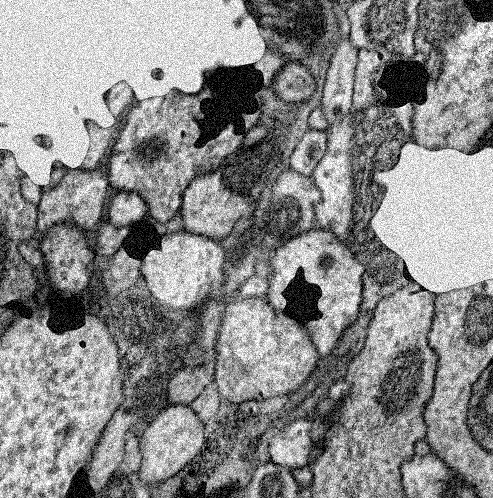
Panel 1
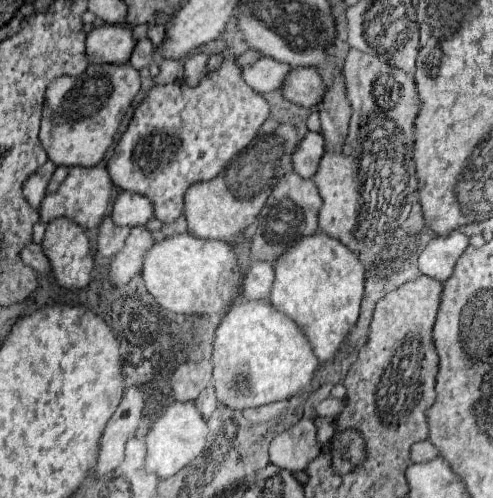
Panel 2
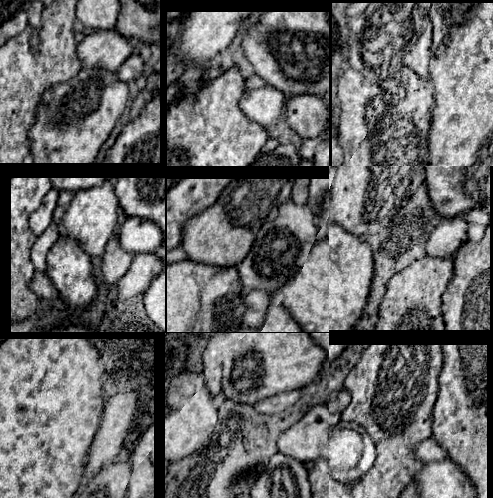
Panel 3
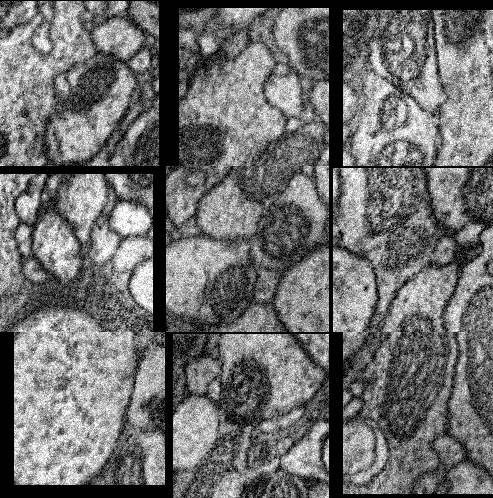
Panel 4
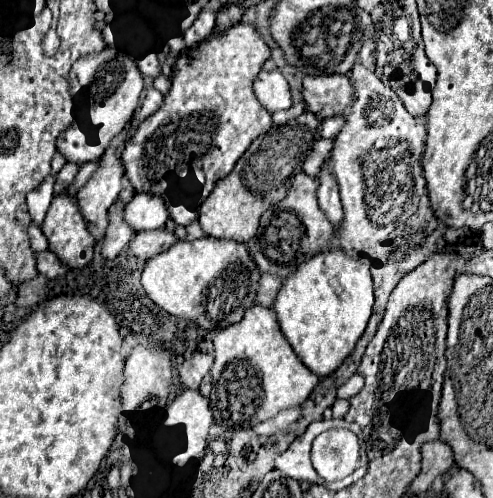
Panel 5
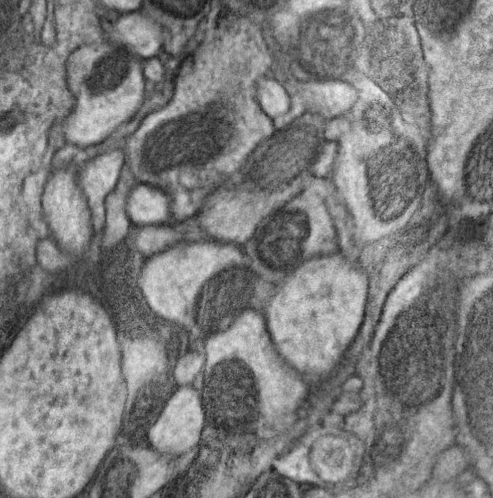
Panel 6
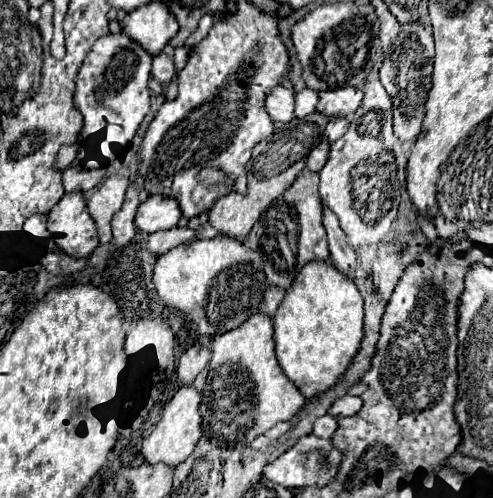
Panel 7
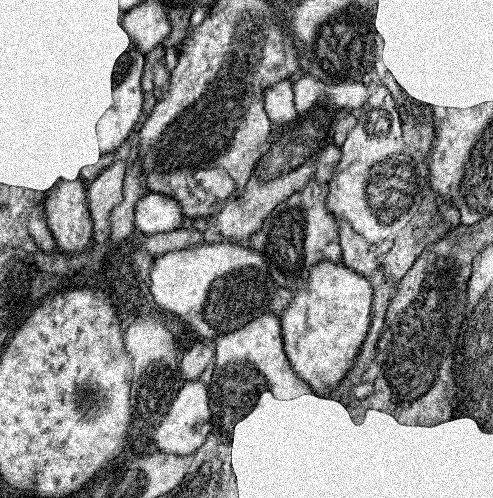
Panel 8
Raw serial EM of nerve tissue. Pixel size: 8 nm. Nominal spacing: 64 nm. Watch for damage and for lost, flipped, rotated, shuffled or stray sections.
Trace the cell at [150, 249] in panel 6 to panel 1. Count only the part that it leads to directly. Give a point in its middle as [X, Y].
[124, 270]

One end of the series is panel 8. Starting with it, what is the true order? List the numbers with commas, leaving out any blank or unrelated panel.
8, 7, 6, 5, 4, 3, 2, 1

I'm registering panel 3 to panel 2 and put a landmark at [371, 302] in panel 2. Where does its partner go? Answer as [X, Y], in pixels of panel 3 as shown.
[376, 286]

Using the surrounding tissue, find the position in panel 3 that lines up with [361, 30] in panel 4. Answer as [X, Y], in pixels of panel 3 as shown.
[343, 37]

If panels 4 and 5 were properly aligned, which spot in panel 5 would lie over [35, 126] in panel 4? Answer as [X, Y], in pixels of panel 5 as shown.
[41, 126]

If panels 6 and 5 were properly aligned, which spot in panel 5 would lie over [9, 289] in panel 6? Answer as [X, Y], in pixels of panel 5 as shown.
[9, 293]

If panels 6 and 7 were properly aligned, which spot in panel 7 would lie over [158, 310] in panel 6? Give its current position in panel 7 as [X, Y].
[168, 298]

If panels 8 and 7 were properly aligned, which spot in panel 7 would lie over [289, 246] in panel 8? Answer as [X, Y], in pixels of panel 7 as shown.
[284, 242]

